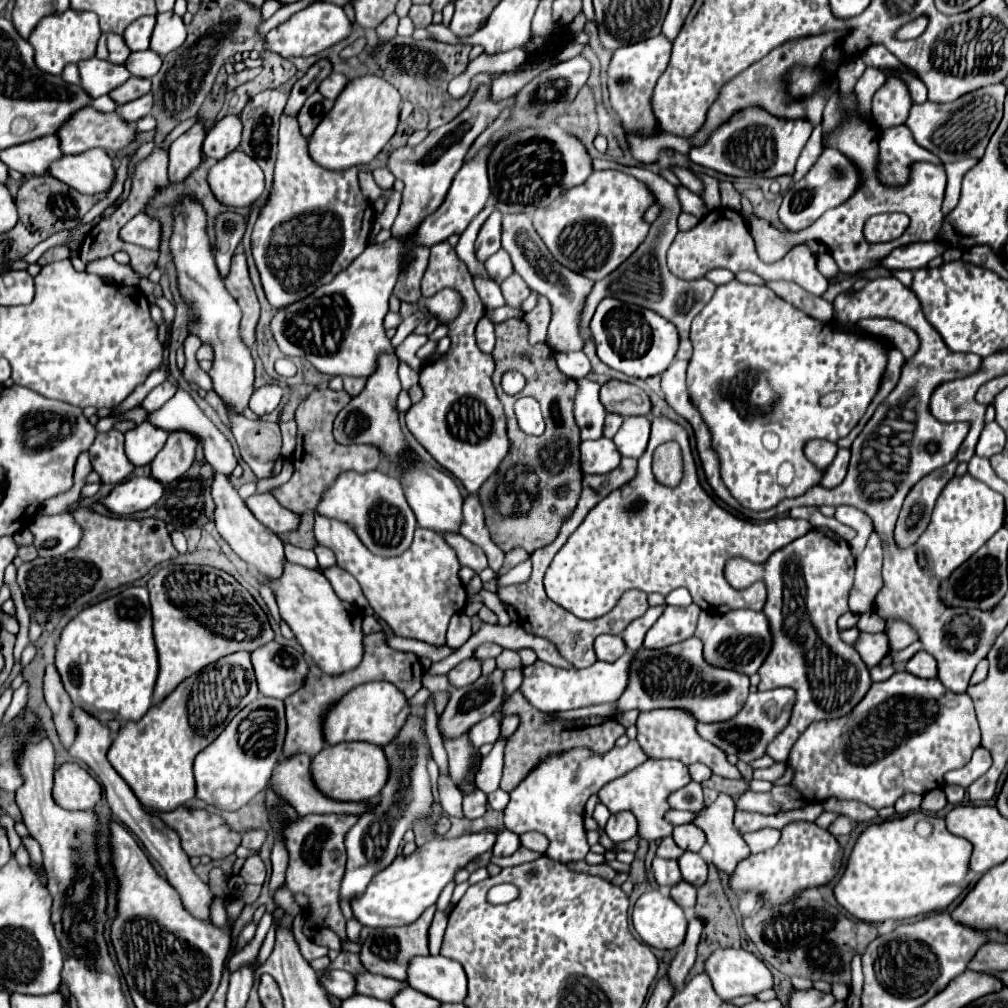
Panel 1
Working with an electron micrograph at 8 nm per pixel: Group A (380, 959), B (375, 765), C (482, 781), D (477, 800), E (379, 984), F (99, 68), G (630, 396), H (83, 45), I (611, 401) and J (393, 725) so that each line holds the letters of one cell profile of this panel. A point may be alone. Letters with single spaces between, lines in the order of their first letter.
A
B
C
D
E
F
G I
H
J

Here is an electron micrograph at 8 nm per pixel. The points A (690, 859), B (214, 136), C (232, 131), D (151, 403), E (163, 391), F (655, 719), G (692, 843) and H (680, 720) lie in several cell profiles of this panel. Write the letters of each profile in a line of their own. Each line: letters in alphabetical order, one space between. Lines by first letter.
A
B C
D E
F H
G

